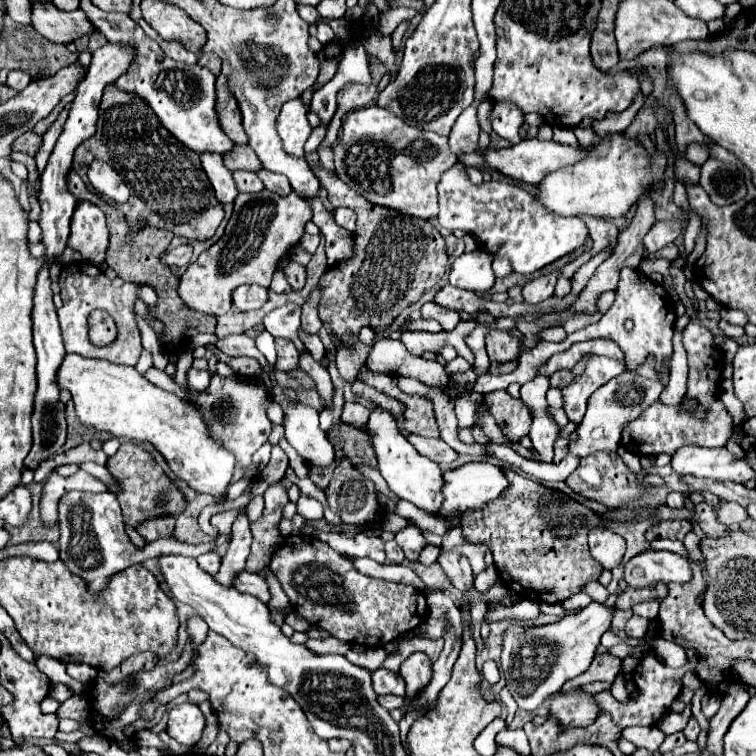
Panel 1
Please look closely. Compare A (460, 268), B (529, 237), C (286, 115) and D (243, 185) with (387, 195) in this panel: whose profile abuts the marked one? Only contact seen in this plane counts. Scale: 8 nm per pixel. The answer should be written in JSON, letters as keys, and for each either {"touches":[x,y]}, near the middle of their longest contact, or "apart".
{"A":"apart","B":{"touches":[437,188]},"C":"apart","D":"apart"}

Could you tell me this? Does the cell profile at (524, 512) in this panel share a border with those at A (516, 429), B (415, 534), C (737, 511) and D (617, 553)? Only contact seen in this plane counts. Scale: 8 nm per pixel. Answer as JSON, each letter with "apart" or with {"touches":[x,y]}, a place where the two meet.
{"A":"apart","B":"apart","C":{"touches":[718,519]},"D":{"touches":[588,546]}}

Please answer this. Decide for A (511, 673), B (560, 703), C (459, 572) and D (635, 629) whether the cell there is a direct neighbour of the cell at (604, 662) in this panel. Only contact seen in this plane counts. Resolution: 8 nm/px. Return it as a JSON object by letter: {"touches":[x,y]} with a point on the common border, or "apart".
{"A":{"touches":[579,674]},"B":{"touches":[569,690]},"C":"apart","D":"apart"}

